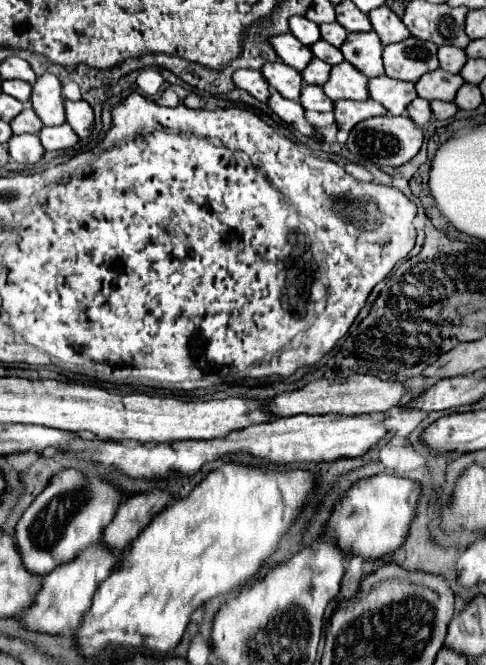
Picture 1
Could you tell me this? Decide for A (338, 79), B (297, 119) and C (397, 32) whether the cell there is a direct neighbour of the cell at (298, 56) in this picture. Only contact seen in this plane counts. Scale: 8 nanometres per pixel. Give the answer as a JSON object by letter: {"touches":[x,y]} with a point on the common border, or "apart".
{"A":"apart","B":"apart","C":"apart"}

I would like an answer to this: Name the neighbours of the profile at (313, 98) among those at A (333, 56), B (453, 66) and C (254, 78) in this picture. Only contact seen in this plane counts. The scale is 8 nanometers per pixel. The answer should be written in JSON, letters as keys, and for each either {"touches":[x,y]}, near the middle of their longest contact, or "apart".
{"A":"apart","B":"apart","C":"apart"}

